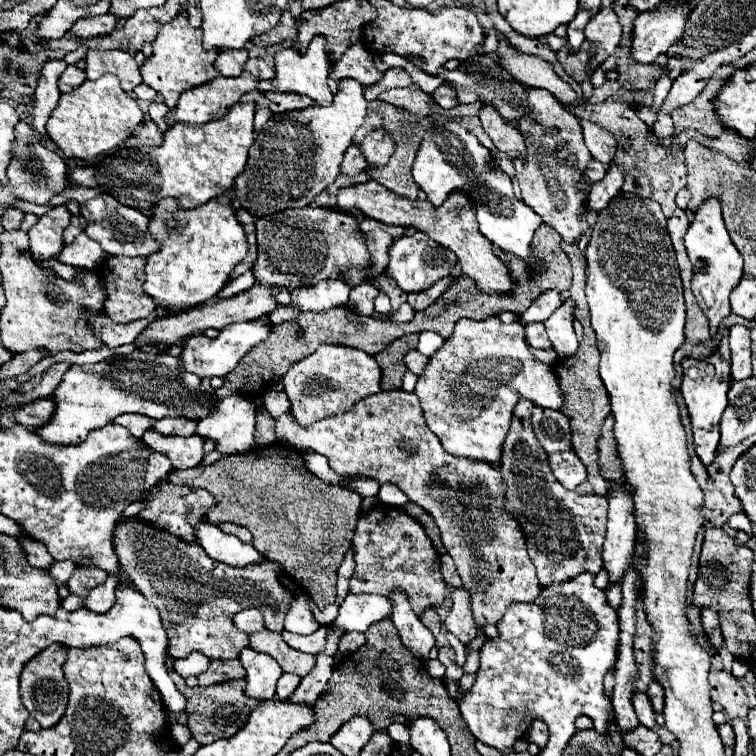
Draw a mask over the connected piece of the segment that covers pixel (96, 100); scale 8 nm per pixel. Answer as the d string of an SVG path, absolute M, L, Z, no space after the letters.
M104 74L94 82L82 82L68 94L60 94L58 106L52 110L52 116L46 122L46 132L66 158L90 160L118 148L142 120L142 110L138 108L136 100L120 88L120 80L112 74Z

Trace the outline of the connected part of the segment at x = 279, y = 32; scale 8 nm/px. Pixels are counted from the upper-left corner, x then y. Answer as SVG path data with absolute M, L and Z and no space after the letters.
M284 10L280 22L276 28L272 28L268 34L262 34L256 38L256 44L276 44L276 42L284 42L286 38L296 38L298 34L298 22L294 20L294 16Z

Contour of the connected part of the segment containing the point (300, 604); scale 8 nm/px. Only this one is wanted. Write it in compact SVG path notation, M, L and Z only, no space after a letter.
M294 596L284 624L286 624L288 632L296 632L296 634L312 634L320 628L320 624L312 616L310 606L304 596Z

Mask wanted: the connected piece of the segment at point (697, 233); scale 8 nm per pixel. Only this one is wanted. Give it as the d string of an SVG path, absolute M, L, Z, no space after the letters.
M710 196L700 208L696 210L694 220L690 222L690 228L684 236L684 246L688 252L688 258L694 268L694 278L692 278L692 292L704 310L704 314L710 320L710 332L712 336L716 334L720 322L724 316L730 314L730 292L738 286L744 266L742 266L742 254L734 246L734 242L728 236L724 218L722 218L722 206L720 198Z

